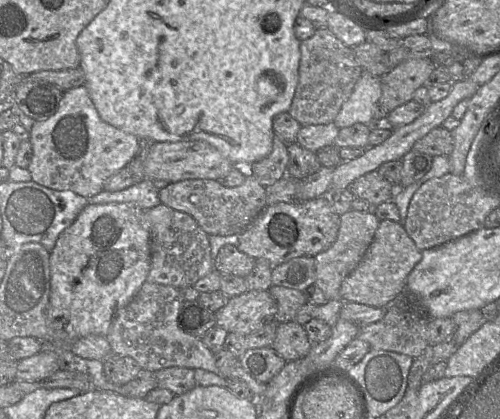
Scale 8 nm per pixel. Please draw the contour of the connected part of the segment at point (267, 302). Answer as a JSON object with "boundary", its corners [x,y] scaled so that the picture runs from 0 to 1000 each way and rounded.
{"boundary":[[[536,692],[494,697],[464,709],[432,752],[434,778],[456,795],[488,802],[550,764],[554,721]]]}

